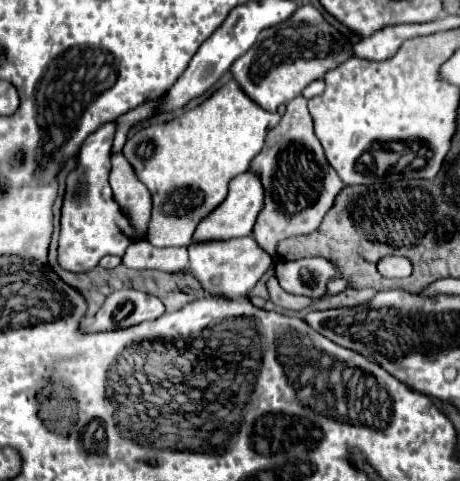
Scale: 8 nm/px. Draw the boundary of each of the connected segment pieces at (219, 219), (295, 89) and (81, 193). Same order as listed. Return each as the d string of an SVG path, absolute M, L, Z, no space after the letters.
M245 172L245 174L235 176L235 180L231 180L231 184L229 184L229 194L223 200L223 204L219 204L211 214L207 214L201 220L201 224L195 228L191 244L249 236L261 208L263 208L263 186L261 186L259 178L253 172Z
M307 4L299 6L289 20L263 30L253 48L231 66L231 74L253 102L267 112L275 112L279 104L287 104L299 96L309 82L323 78L327 70L343 64L349 58L351 44L347 38L337 34L325 22L321 12Z
M107 122L97 128L81 146L77 156L77 168L67 176L67 192L61 214L59 236L59 262L71 272L89 272L107 254L123 256L127 246L137 240L131 222L123 216L121 208L113 200L109 186L109 154L113 146L117 124Z

